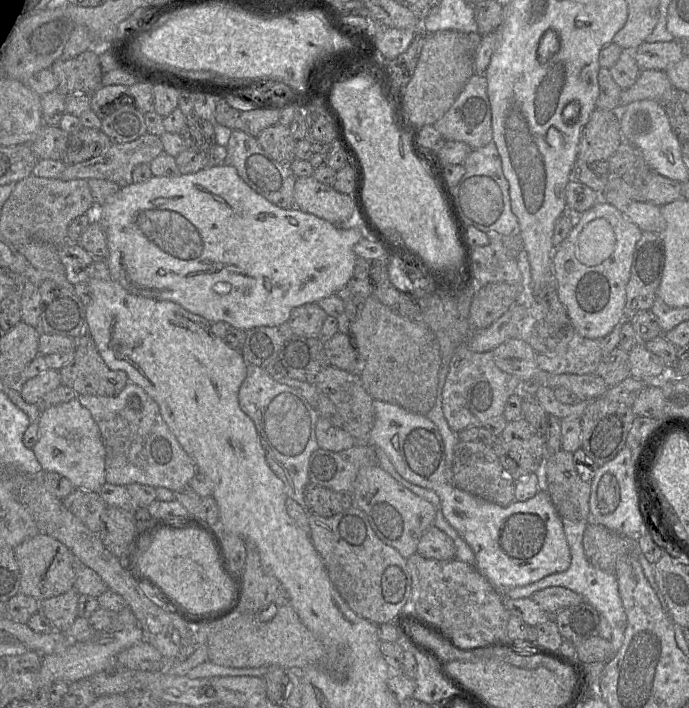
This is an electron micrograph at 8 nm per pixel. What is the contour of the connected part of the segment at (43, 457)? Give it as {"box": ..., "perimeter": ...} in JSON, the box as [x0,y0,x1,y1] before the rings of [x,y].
{"box":[32,398,106,493],"perimeter":[[[77,398],[42,409],[38,420],[38,441],[32,450],[44,472],[66,477],[75,489],[99,493],[106,483],[105,446],[99,427]]]}

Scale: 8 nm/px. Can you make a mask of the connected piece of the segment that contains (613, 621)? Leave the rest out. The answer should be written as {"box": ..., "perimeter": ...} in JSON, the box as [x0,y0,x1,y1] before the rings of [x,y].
{"box":[500,519,627,654],"perimeter":[[[562,519],[565,536],[571,553],[571,564],[563,572],[553,573],[542,579],[524,586],[512,587],[511,589],[500,591],[504,597],[518,599],[531,597],[535,592],[551,586],[568,588],[581,594],[587,603],[592,605],[601,616],[604,616],[611,627],[611,645],[614,654],[620,649],[623,643],[624,632],[627,627],[627,616],[618,592],[618,583],[615,573],[608,573],[596,568],[587,559],[583,548],[583,534],[588,521],[571,521]]]}

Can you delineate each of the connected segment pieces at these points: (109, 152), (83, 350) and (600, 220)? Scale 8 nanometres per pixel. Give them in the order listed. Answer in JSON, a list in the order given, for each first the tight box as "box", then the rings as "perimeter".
[{"box":[60,133,163,187],"perimeter":[[[146,133],[128,143],[111,143],[110,147],[101,155],[73,165],[65,166],[60,179],[104,179],[112,181],[120,187],[133,183],[132,171],[139,164],[149,164],[163,153],[163,145],[159,136]]]},{"box":[58,333,132,396],"perimeter":[[[89,333],[76,341],[73,359],[58,372],[61,384],[73,389],[78,395],[116,396],[128,383],[132,383],[124,371],[112,370],[106,365]]]},{"box":[552,200,642,339],"perimeter":[[[600,200],[576,215],[567,237],[554,249],[552,270],[557,295],[574,331],[581,337],[602,339],[625,319],[626,286],[635,246],[642,232],[616,207]]]}]

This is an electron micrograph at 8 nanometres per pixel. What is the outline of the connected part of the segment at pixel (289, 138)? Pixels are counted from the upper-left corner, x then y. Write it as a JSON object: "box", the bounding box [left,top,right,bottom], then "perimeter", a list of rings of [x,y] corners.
{"box":[257,124,296,165],"perimeter":[[[275,124],[263,130],[257,137],[262,149],[280,164],[290,165],[295,159],[296,140],[289,126]]]}

